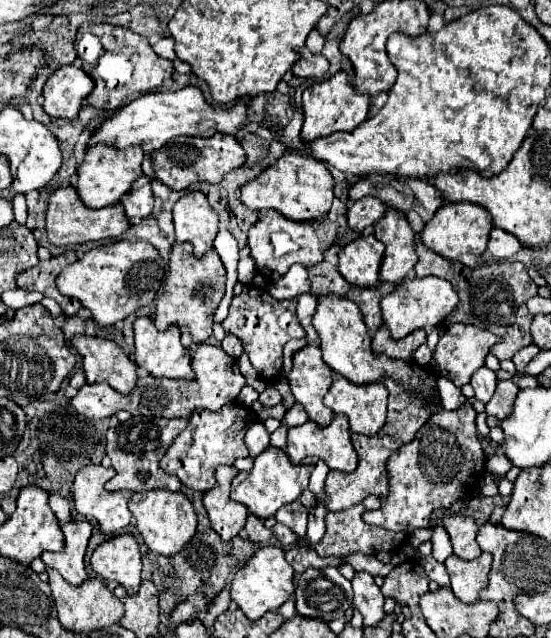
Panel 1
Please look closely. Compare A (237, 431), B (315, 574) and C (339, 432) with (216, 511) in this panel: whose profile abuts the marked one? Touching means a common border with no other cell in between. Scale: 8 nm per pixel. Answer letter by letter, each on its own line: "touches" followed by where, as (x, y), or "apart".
A: touches (215, 476)
B: apart
C: apart

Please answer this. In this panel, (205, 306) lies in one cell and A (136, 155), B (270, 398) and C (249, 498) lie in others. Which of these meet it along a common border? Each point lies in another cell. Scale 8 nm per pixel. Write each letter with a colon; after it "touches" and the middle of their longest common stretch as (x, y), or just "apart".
A: apart
B: apart
C: apart

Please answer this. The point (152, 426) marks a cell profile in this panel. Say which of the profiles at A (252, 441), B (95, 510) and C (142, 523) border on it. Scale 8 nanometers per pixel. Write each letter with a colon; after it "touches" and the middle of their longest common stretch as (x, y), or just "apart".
A: apart
B: touches (111, 478)
C: touches (157, 487)

